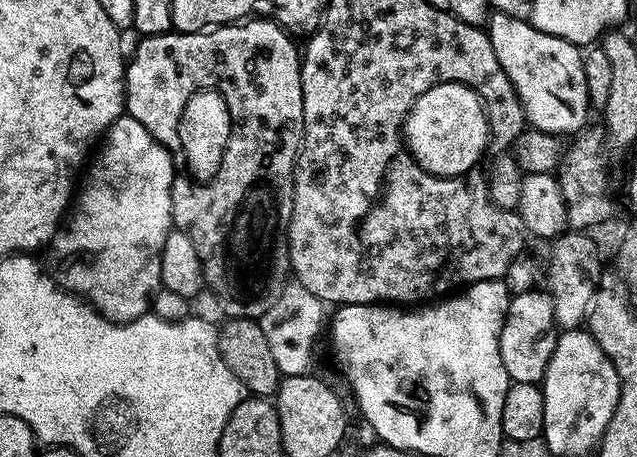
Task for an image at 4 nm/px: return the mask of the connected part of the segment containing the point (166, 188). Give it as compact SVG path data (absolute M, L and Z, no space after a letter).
M121 115L108 128L99 149L100 154L91 158L79 182L70 216L56 235L58 277L71 292L87 299L105 314L131 321L134 317L145 316L153 308L165 280L164 248L174 231L172 184L178 178L178 169L166 146L154 139L138 119L127 115Z

